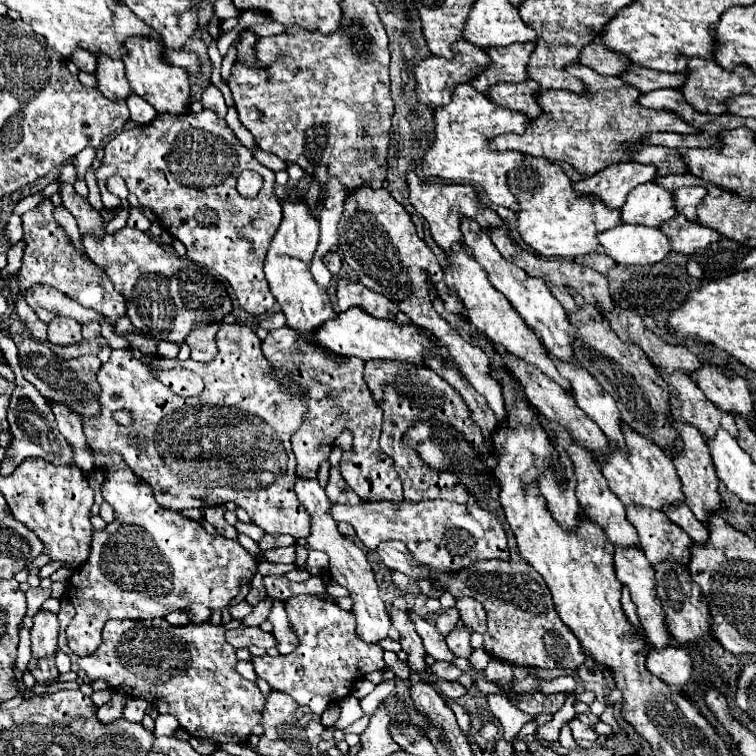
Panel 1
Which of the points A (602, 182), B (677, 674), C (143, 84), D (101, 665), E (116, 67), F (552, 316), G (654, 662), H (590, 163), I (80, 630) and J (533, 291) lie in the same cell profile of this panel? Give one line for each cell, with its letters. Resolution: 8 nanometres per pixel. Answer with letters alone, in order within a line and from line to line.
A
B G
C
D
E
F J
H
I

